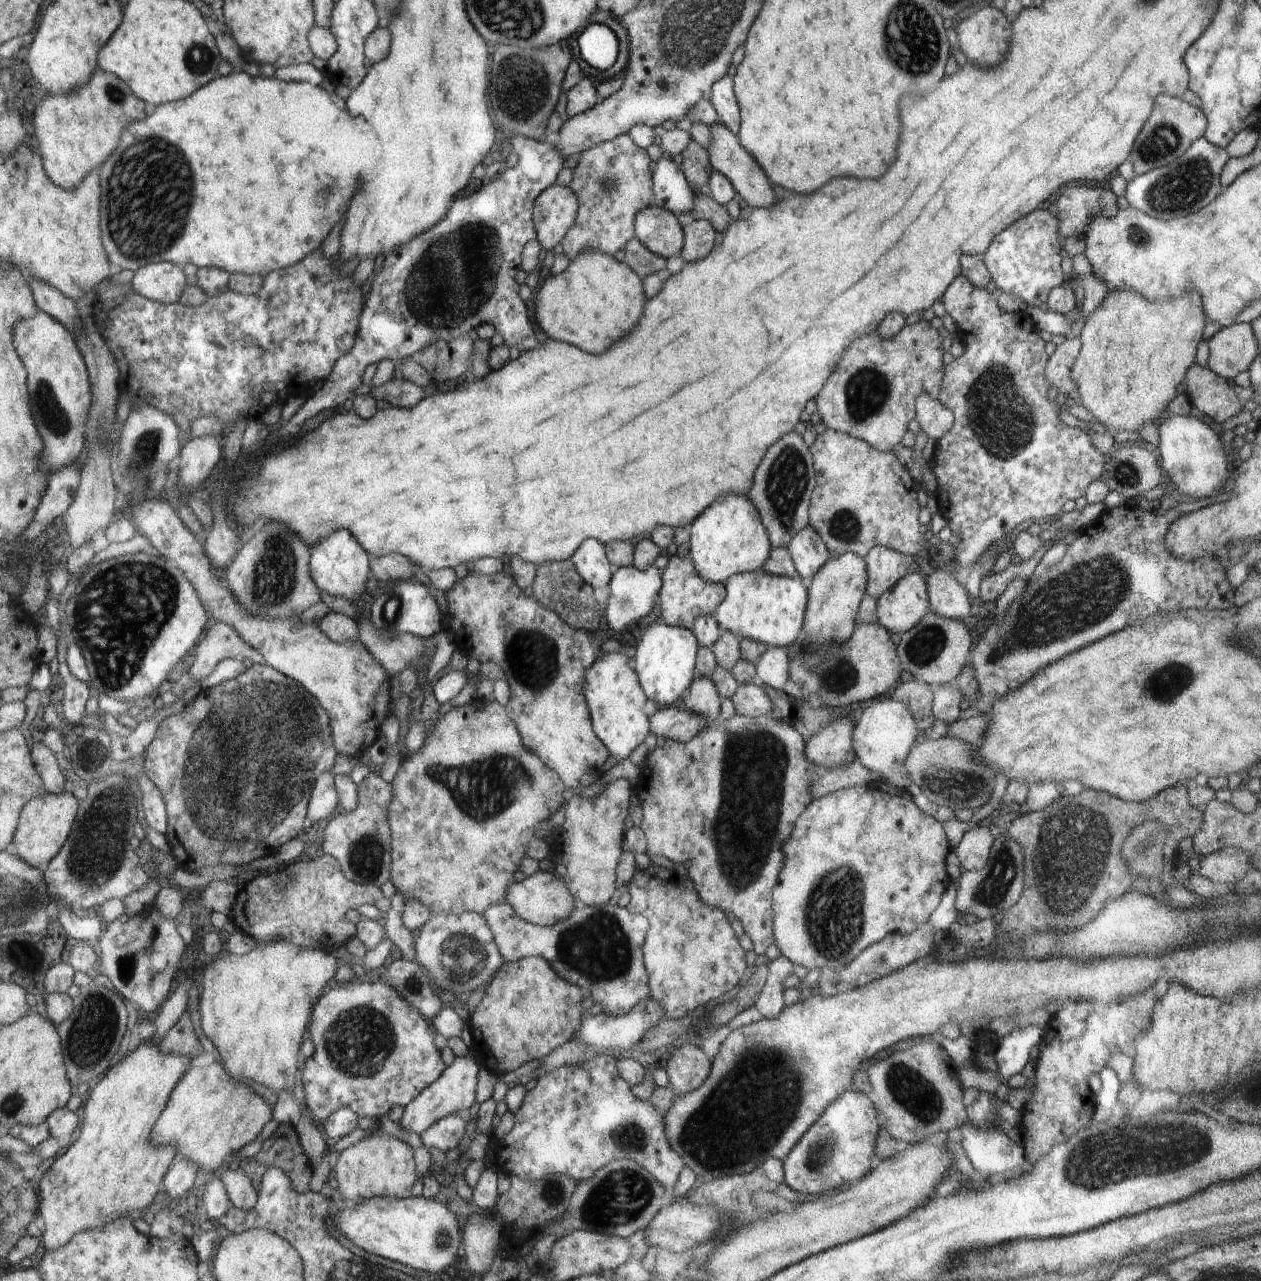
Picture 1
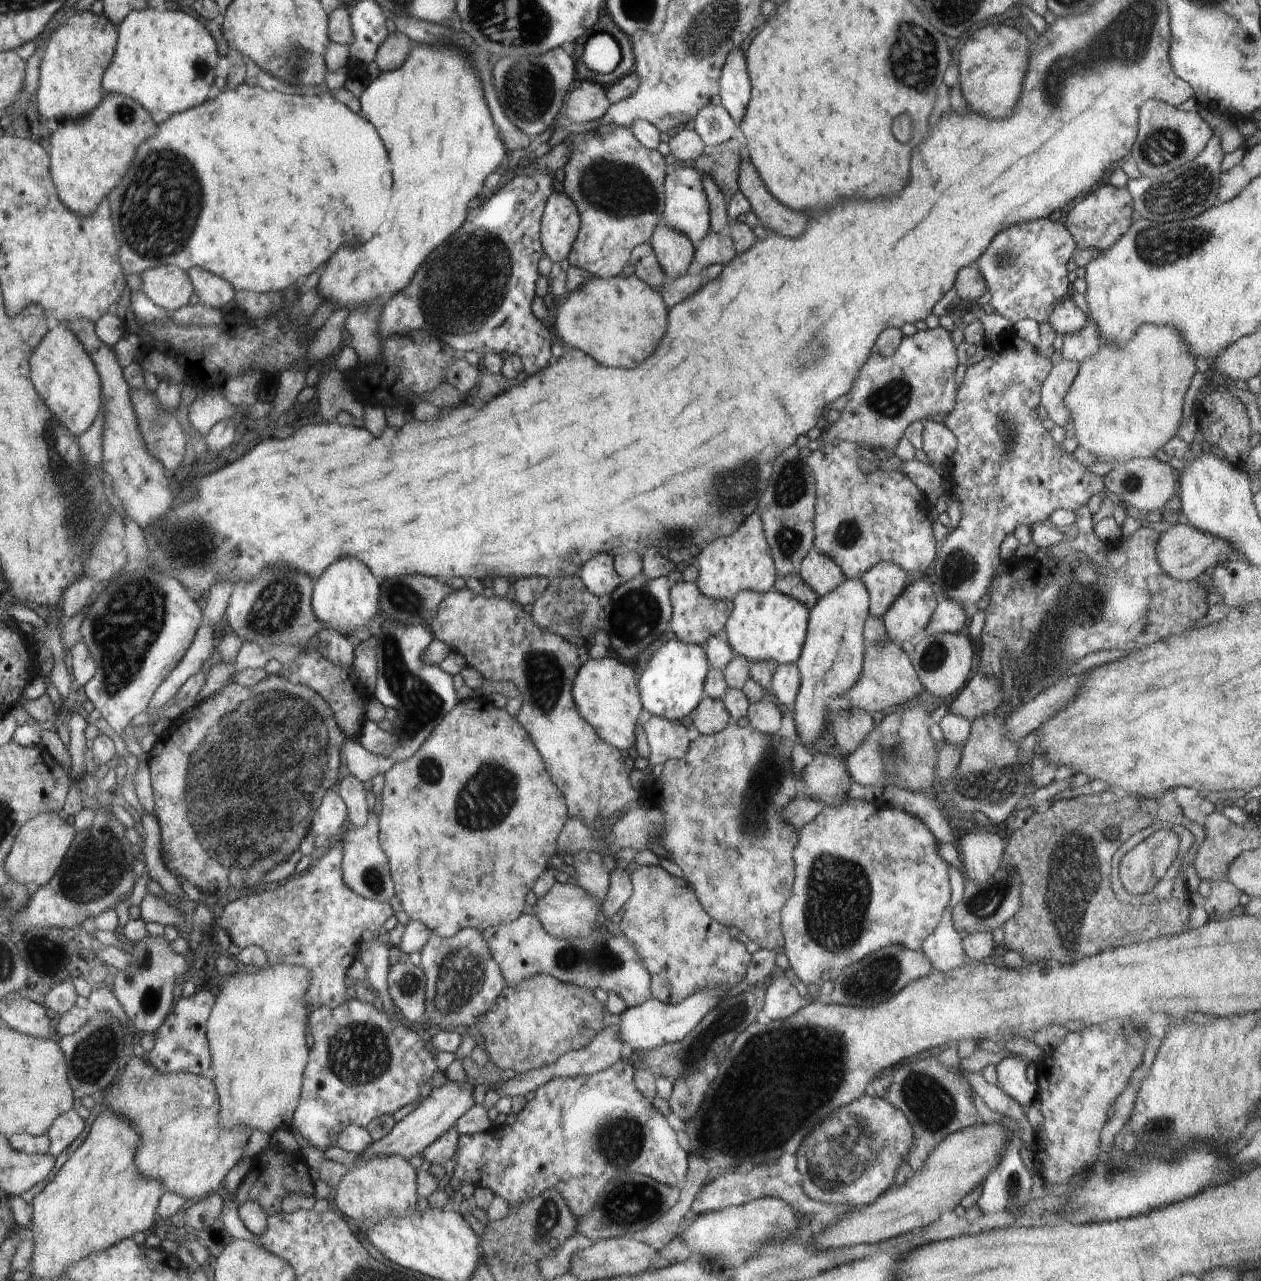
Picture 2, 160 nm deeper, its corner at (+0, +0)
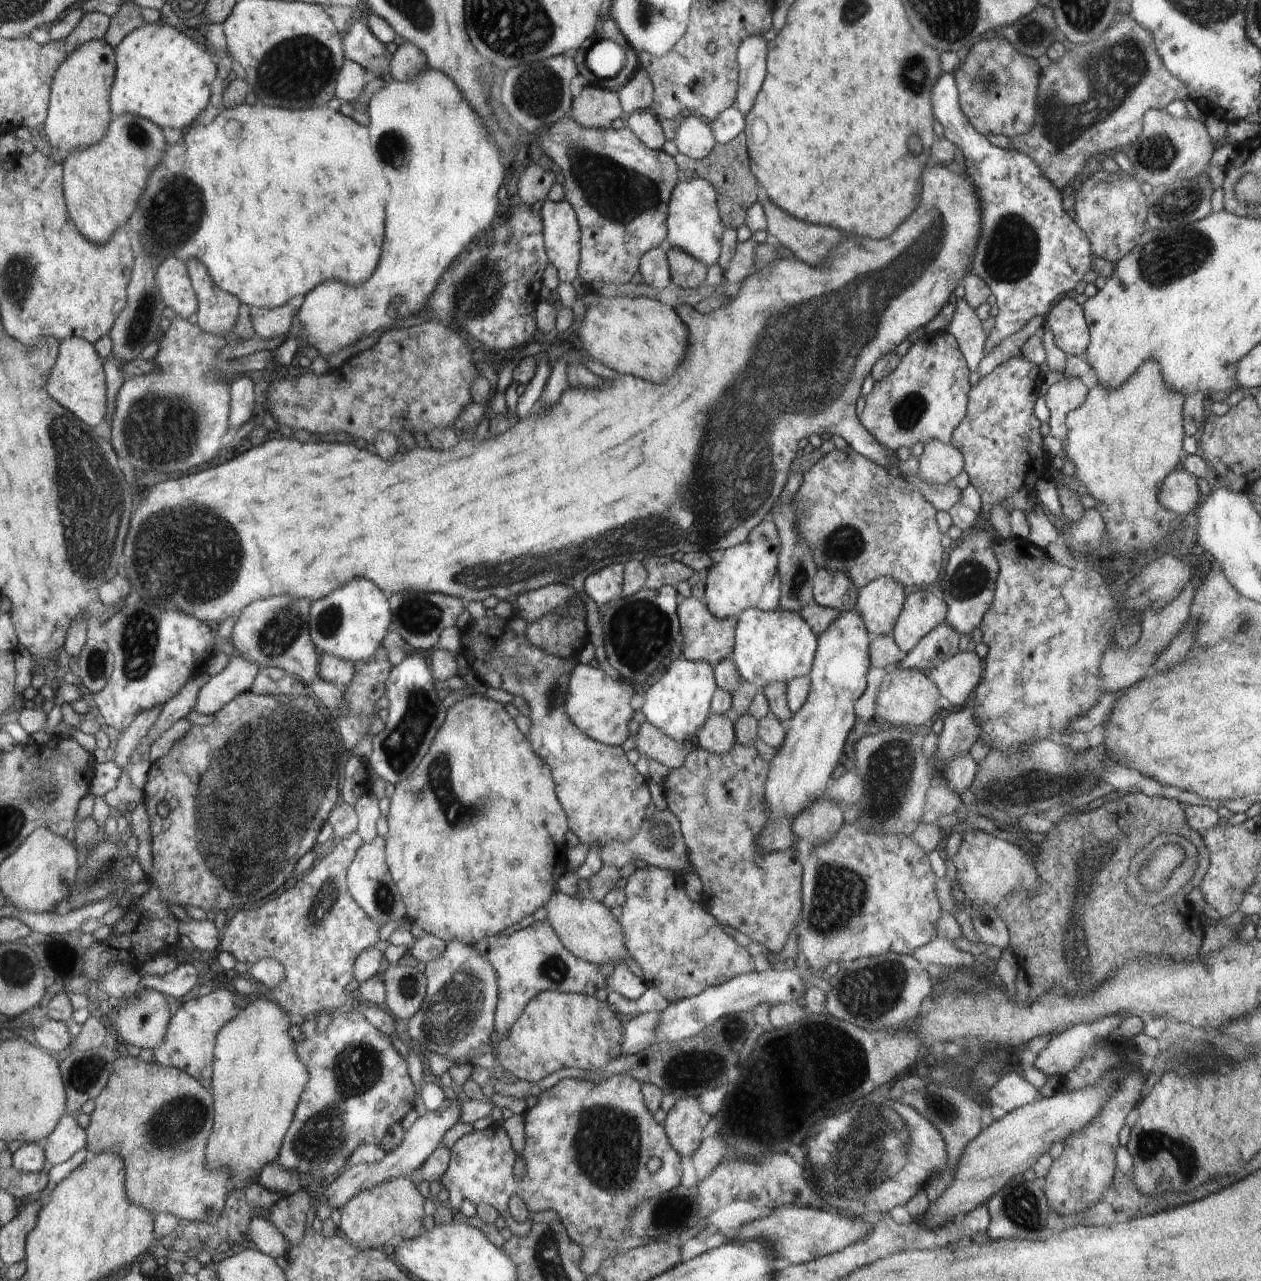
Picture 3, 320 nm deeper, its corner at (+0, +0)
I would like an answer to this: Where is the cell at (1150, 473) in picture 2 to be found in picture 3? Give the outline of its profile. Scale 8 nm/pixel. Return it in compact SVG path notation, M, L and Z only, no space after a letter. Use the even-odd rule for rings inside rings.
M1174 470L1161 483L1159 501L1168 510L1184 518L1196 512L1203 495L1198 489L1197 478L1186 470Z

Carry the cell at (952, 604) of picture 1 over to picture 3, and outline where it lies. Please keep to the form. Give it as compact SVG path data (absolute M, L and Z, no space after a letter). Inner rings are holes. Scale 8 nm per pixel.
M946 622L931 630L898 664L900 669L916 669L928 674L936 665L959 652L959 632Z

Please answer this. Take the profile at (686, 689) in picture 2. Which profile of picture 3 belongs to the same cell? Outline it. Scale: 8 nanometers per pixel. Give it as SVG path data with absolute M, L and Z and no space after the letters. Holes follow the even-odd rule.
M680 659L674 661L661 680L648 687L642 694L644 705L641 711L645 720L664 731L672 740L688 747L695 742L699 728L712 714L715 692L718 691L714 668L704 661Z

